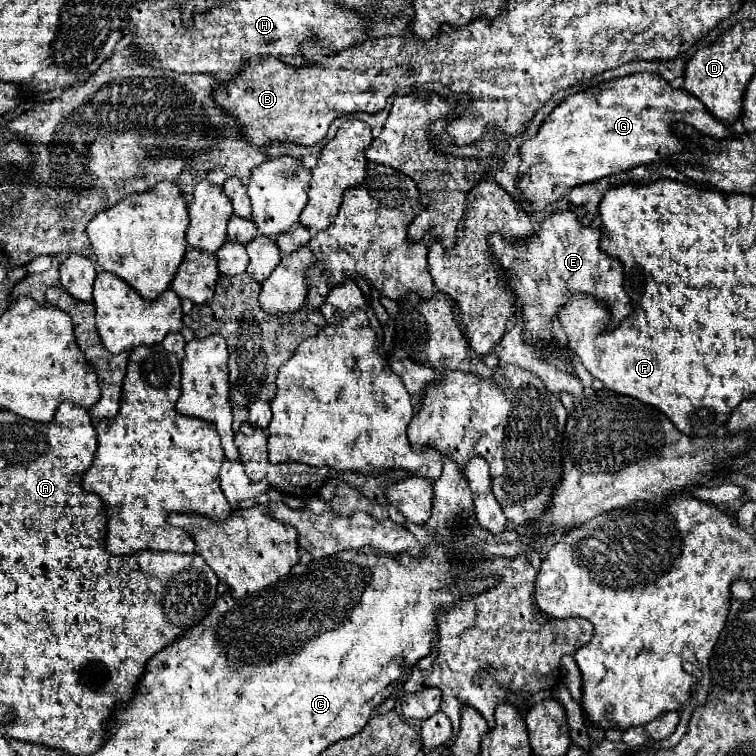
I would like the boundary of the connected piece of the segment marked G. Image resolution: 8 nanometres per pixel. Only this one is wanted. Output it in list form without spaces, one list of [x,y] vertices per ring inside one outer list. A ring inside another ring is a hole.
[[[649,71],[599,83],[583,93],[565,97],[543,121],[537,137],[521,145],[517,183],[521,197],[527,199],[533,209],[543,209],[565,197],[575,185],[649,165],[681,151],[705,153],[699,143],[675,133],[677,123],[691,125],[701,137],[715,141],[729,137],[729,129],[713,119],[697,97],[685,89],[673,89],[669,81]]]

